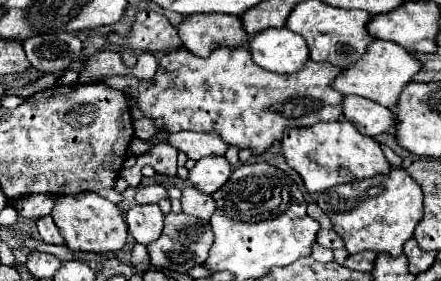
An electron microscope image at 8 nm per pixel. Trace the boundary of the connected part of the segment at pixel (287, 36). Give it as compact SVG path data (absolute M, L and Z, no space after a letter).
M266 29L250 39L254 63L274 73L298 73L310 59L310 49L302 35L290 29Z

